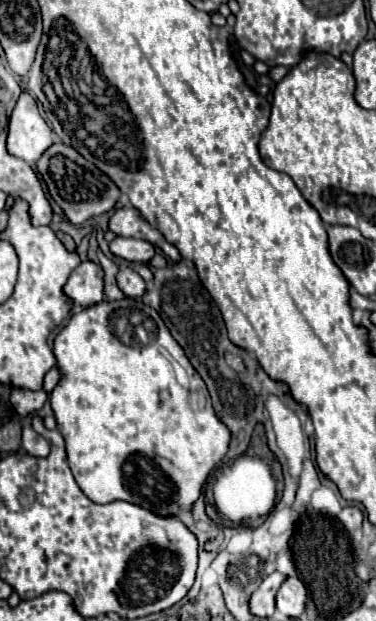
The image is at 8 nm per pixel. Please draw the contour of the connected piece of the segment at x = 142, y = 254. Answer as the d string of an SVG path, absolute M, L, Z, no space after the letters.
M117 236L111 244L109 244L111 252L115 256L121 256L129 262L143 262L147 264L153 254L155 254L155 246L149 244L147 240L139 240L139 238L123 238L123 236Z

